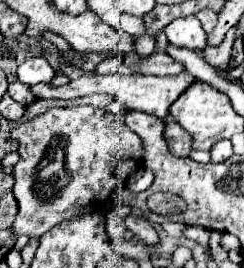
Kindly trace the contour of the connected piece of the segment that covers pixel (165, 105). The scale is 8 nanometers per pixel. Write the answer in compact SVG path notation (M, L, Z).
M85 73L73 81L69 81L63 87L51 87L49 83L37 83L31 87L33 95L37 99L75 99L75 97L83 97L83 95L91 95L91 93L105 93L111 95L115 99L119 99L123 105L127 105L129 109L137 109L137 111L145 111L157 117L165 117L169 113L169 107L173 105L173 101L193 83L193 75L189 73L179 73L173 77L151 77L151 75L127 75L127 73L115 73L115 75L97 75L97 73Z

